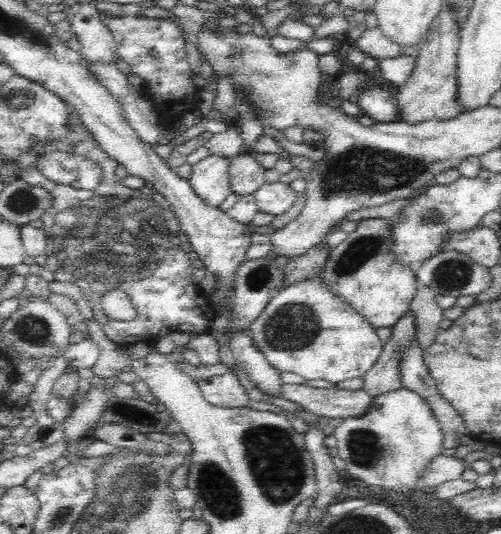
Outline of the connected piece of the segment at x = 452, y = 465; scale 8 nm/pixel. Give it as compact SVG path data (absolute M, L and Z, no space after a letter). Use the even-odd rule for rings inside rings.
M438 455L426 472L420 476L420 482L414 487L432 490L440 484L462 477L462 472L468 465L462 460L451 456Z

